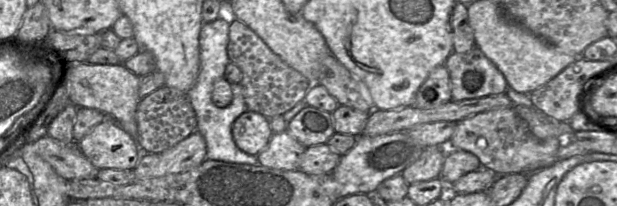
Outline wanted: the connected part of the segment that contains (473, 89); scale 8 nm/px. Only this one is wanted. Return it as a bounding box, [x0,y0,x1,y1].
[444,46,508,101]

